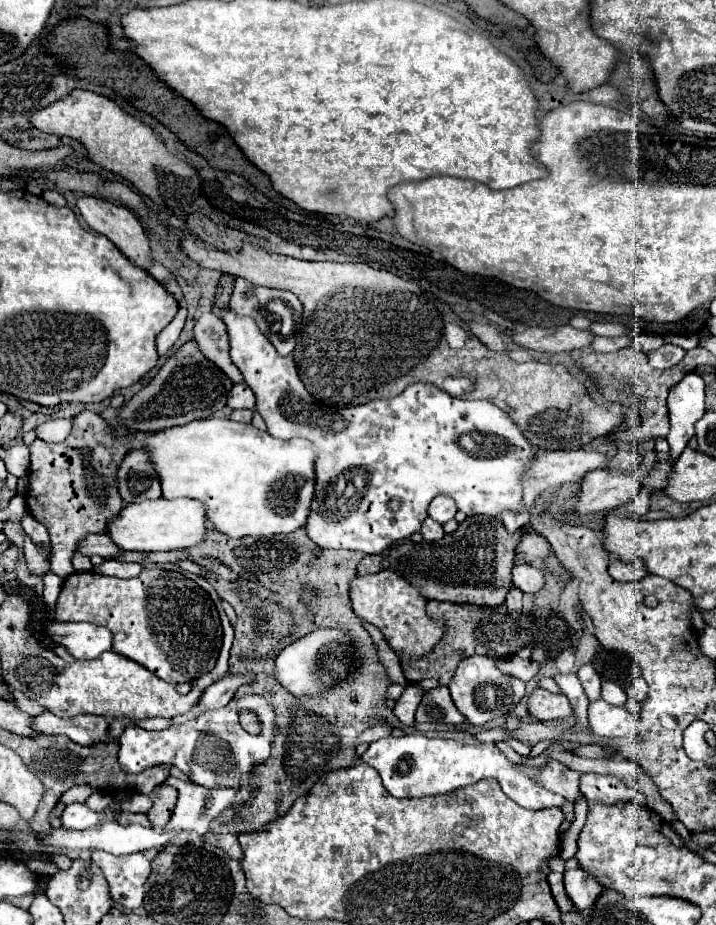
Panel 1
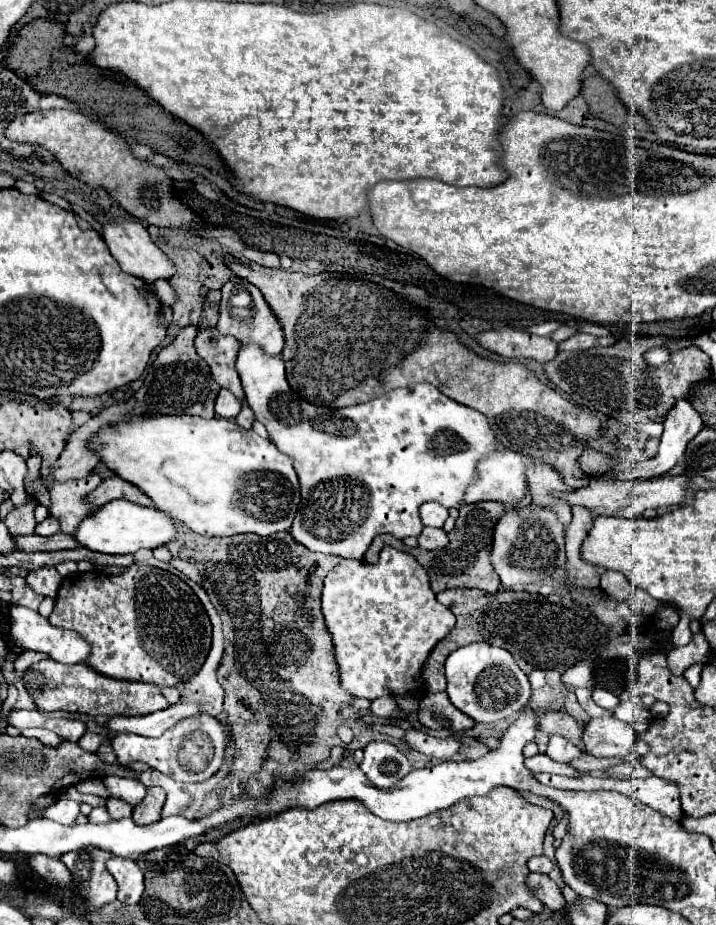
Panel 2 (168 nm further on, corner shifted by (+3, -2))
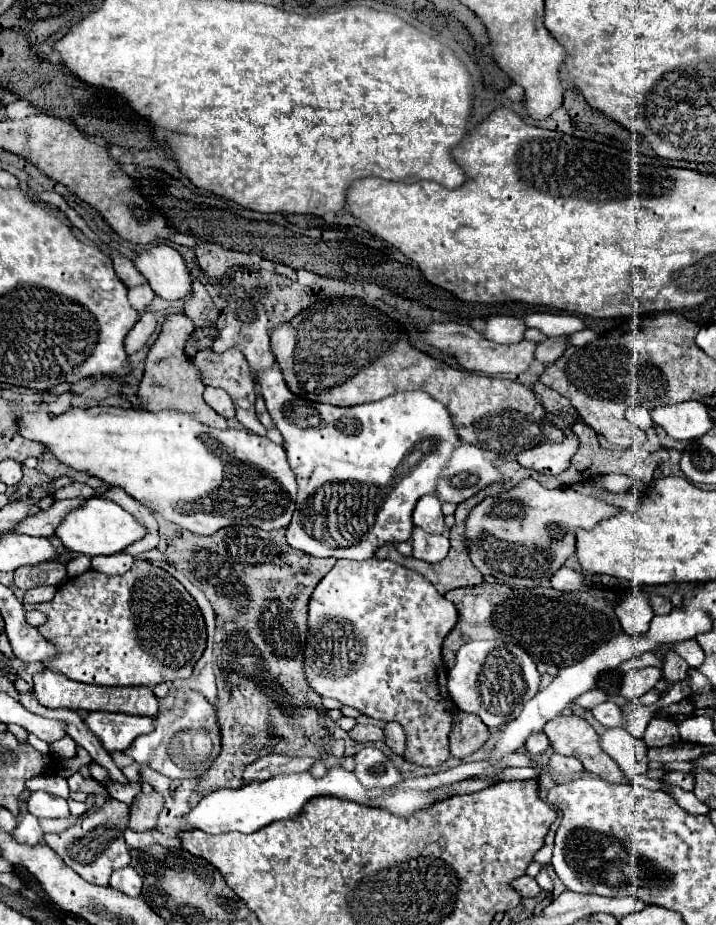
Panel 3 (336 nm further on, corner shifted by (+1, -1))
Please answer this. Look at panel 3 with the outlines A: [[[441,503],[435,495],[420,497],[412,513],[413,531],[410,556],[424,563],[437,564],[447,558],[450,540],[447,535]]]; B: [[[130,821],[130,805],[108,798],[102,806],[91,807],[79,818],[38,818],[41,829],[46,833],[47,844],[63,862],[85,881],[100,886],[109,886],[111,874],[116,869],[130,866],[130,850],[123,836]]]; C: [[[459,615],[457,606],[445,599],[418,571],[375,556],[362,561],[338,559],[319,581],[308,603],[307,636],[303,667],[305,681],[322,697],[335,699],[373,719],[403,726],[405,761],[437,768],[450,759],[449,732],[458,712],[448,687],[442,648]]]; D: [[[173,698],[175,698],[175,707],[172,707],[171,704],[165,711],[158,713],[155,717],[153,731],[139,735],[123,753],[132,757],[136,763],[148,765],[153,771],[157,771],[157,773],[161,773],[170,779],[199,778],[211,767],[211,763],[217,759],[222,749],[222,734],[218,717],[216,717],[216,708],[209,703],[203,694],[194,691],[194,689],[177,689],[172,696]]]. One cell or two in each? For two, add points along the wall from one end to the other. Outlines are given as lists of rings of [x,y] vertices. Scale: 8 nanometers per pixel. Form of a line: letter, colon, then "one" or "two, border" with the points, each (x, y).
A: two, border (414, 526), (419, 526), (431, 534), (446, 533)
B: two, border (78, 818), (64, 830), (46, 833)
C: one
D: one

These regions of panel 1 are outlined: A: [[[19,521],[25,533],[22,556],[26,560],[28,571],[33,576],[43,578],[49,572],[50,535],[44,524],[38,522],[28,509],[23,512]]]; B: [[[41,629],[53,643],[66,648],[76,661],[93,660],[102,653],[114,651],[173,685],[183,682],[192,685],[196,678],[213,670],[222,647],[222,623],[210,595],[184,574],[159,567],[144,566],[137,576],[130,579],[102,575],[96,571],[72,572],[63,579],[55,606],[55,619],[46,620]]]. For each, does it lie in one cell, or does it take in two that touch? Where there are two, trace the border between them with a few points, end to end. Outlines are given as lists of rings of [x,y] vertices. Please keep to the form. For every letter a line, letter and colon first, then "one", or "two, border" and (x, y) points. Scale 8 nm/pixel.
A: two, border (25, 534), (37, 543), (48, 555)
B: two, border (54, 620), (87, 621), (96, 625), (102, 625), (111, 635), (111, 650)

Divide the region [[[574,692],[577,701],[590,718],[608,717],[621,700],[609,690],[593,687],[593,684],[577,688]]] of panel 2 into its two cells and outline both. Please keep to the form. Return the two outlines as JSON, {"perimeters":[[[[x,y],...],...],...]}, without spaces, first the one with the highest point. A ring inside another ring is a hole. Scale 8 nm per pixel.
{"perimeters":[[[[593,684],[586,686],[586,687],[580,687],[574,690],[576,694],[577,701],[579,701],[579,704],[583,708],[583,710],[589,714],[590,718],[593,717],[608,717],[608,715],[611,714],[610,711],[605,710],[604,708],[601,708],[592,700],[592,689]]],[[[593,687],[592,700],[594,700],[601,708],[611,712],[615,710],[621,698],[613,695],[612,692],[605,690],[605,688]]]]}

